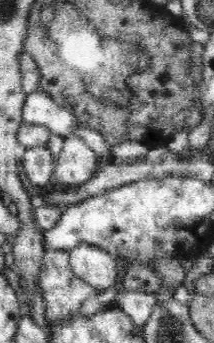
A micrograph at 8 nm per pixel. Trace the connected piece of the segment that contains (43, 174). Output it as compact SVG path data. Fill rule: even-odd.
M33 147L25 150L20 160L20 169L33 185L50 187L55 167L48 147Z

